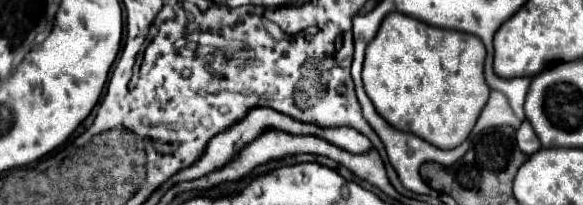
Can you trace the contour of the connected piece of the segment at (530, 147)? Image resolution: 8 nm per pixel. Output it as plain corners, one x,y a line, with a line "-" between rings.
524,120
522,126
516,130
516,144
528,156
534,154
536,150
540,150
540,142
538,142
538,138
536,138
536,134
534,134
534,130
532,130
528,120

